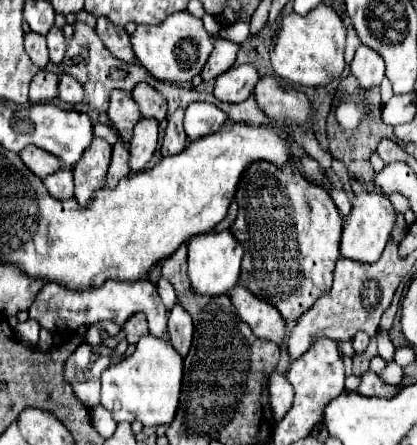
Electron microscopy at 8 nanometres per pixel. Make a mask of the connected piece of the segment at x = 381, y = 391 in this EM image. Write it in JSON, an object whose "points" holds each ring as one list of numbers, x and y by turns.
{"points":[[366,371,366,375,362,377,362,383,358,387,358,393,364,397,384,397,384,399,392,399,398,393,398,387,384,383,376,373]]}

